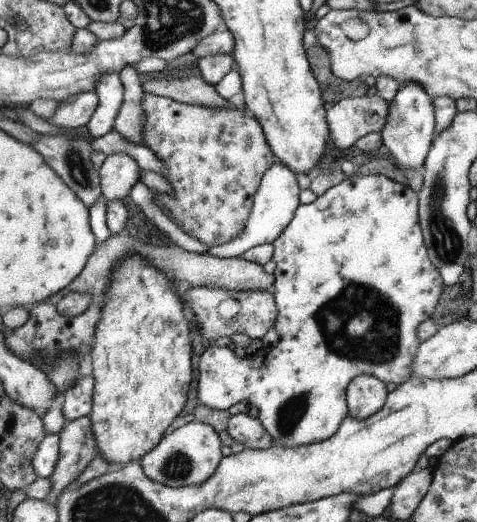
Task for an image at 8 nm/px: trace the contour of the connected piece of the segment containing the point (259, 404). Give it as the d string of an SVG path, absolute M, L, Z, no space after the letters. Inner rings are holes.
M355 172L350 178L326 190L311 204L299 205L293 215L293 220L275 240L273 246L272 260L275 261L276 269L274 270L275 286L272 293L278 306L278 324L274 326L278 334L277 344L268 346L266 349L261 348L256 354L245 358L237 356L235 351L228 347L212 344L200 357L197 392L199 405L209 406L209 408L220 411L231 408L237 402L248 402L251 407L259 410L258 418L262 420L267 434L271 434L271 438L275 438L275 447L293 448L293 446L313 445L326 441L327 438L333 437L338 432L342 422L350 414L347 390L355 378L367 374L367 376L382 379L386 384L393 382L397 386L415 379L415 358L418 357L419 349L422 346L421 340L417 338L417 328L425 320L431 319L437 304L439 304L439 296L443 294L443 290L447 286L442 272L430 260L429 248L426 246L425 236L422 234L421 219L418 215L418 194L413 189L393 182L383 175L362 175Z

